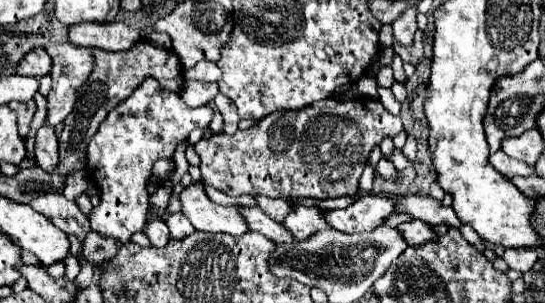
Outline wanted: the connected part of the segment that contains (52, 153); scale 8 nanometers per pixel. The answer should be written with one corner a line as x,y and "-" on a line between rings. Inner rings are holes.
46,124
36,134
36,162
44,172
54,172
58,168
58,138

